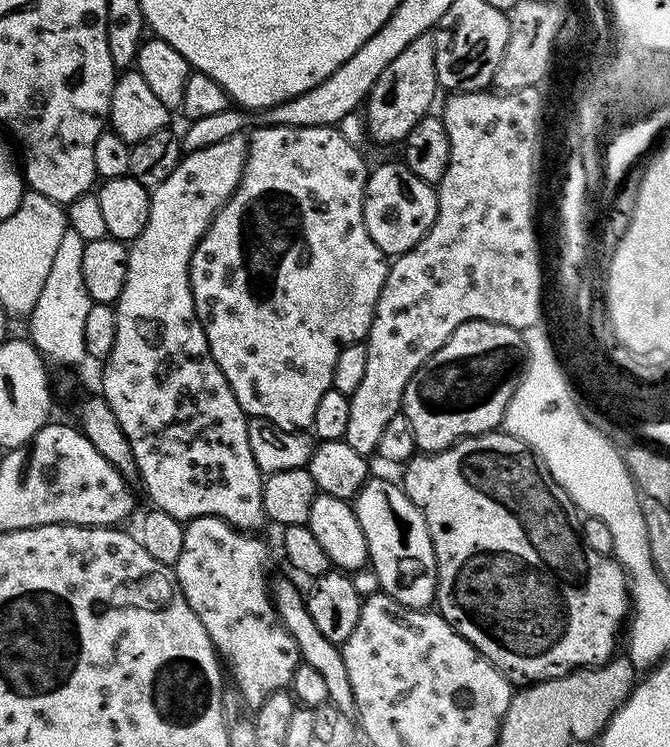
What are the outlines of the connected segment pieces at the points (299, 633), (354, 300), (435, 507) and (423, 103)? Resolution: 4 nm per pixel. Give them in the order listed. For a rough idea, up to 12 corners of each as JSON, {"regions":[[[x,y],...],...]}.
{"regions":[[[271,583],[280,621],[303,663],[325,679],[341,717],[356,712],[341,649],[318,631],[303,591]],[[336,126],[248,136],[188,267],[247,417],[311,429],[390,260]],[[503,430],[403,465],[435,607],[513,681],[605,664],[624,567]],[[432,32],[378,74],[366,136],[399,145],[433,111]]]}

